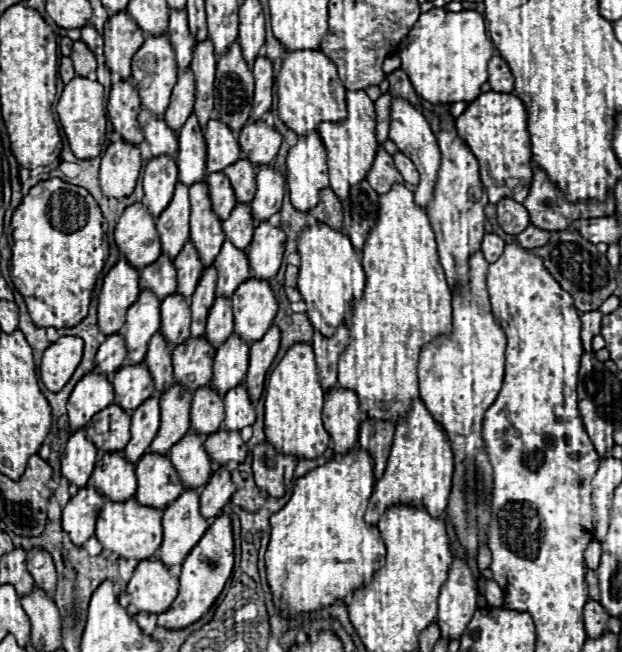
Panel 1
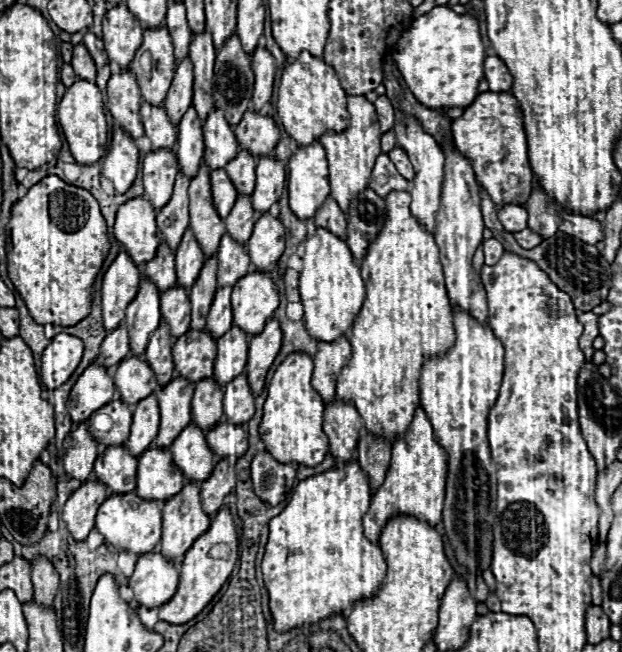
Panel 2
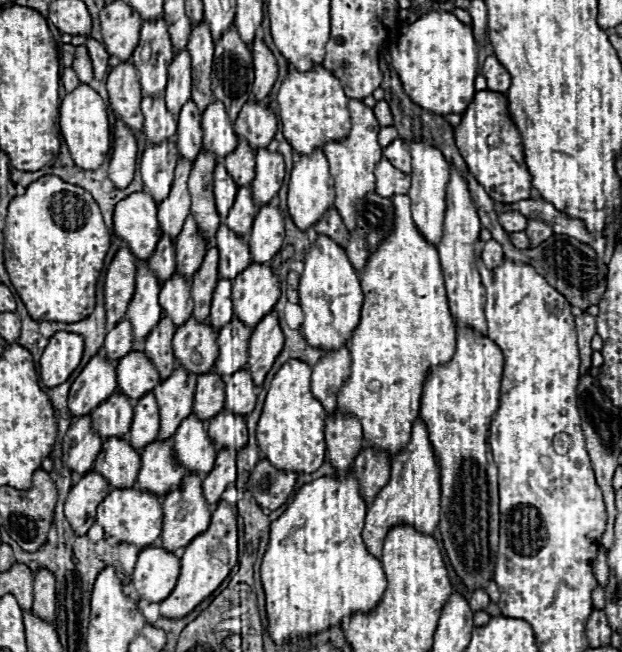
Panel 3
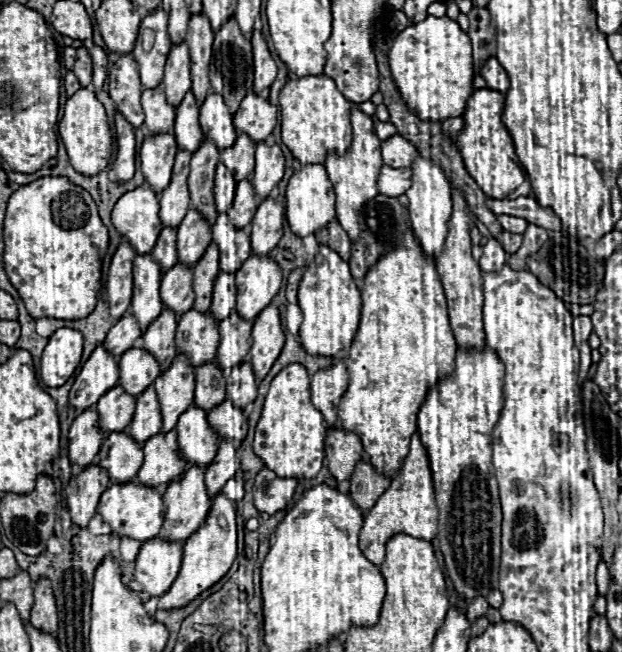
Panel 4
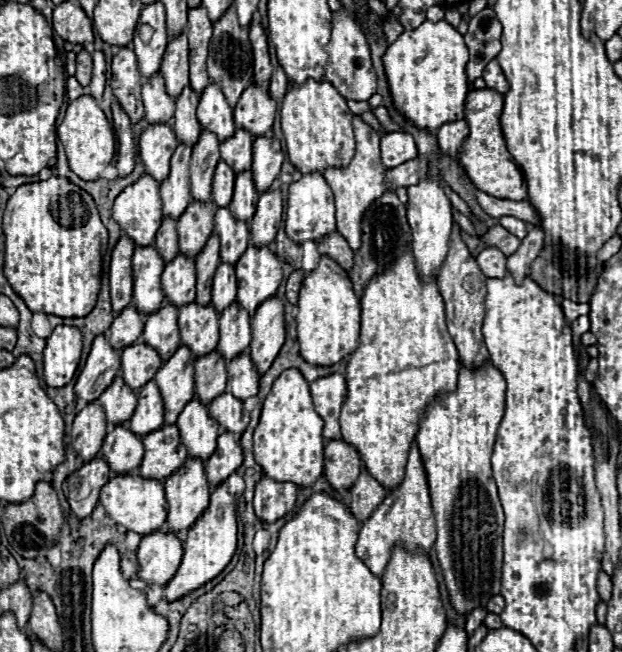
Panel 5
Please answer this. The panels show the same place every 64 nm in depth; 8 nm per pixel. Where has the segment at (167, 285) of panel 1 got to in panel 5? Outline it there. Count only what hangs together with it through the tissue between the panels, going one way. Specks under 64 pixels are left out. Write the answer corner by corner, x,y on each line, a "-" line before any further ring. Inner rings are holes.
164,218
160,230
156,232
156,240
154,240
154,248
158,250
158,254
162,256
164,262
170,262
170,258
174,258
174,254
178,254
178,232
176,232
176,220

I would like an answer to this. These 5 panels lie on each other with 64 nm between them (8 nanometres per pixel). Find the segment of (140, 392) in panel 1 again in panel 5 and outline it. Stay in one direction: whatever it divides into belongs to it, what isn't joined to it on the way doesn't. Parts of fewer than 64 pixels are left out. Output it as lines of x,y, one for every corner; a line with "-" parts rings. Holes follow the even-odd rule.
132,344
122,350
122,378
132,390
142,388
160,370
160,356
146,344

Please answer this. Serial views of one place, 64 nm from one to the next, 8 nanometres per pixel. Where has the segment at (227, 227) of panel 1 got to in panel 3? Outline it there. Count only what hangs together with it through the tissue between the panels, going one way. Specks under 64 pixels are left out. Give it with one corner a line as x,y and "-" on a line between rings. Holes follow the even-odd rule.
238,188
236,202
226,218
226,226
238,236
246,236
250,232
254,216
256,216
256,206
252,202
252,192
248,188

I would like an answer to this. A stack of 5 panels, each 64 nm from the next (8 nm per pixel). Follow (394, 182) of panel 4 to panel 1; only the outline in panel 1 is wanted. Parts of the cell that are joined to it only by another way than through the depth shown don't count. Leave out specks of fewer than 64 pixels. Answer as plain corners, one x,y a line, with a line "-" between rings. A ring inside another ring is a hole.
380,146
380,150
376,152
374,164
372,164
366,180
378,194
388,192
394,182
404,182
402,176
398,174
398,168
394,166
394,158
384,150
384,146

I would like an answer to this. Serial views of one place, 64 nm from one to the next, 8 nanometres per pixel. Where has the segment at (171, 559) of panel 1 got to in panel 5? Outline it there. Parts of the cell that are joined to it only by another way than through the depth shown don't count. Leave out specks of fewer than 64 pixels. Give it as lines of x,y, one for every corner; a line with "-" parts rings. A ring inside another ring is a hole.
188,458
184,466
166,480
168,518
162,532
182,534
190,530
210,504
210,488
206,482
204,462

